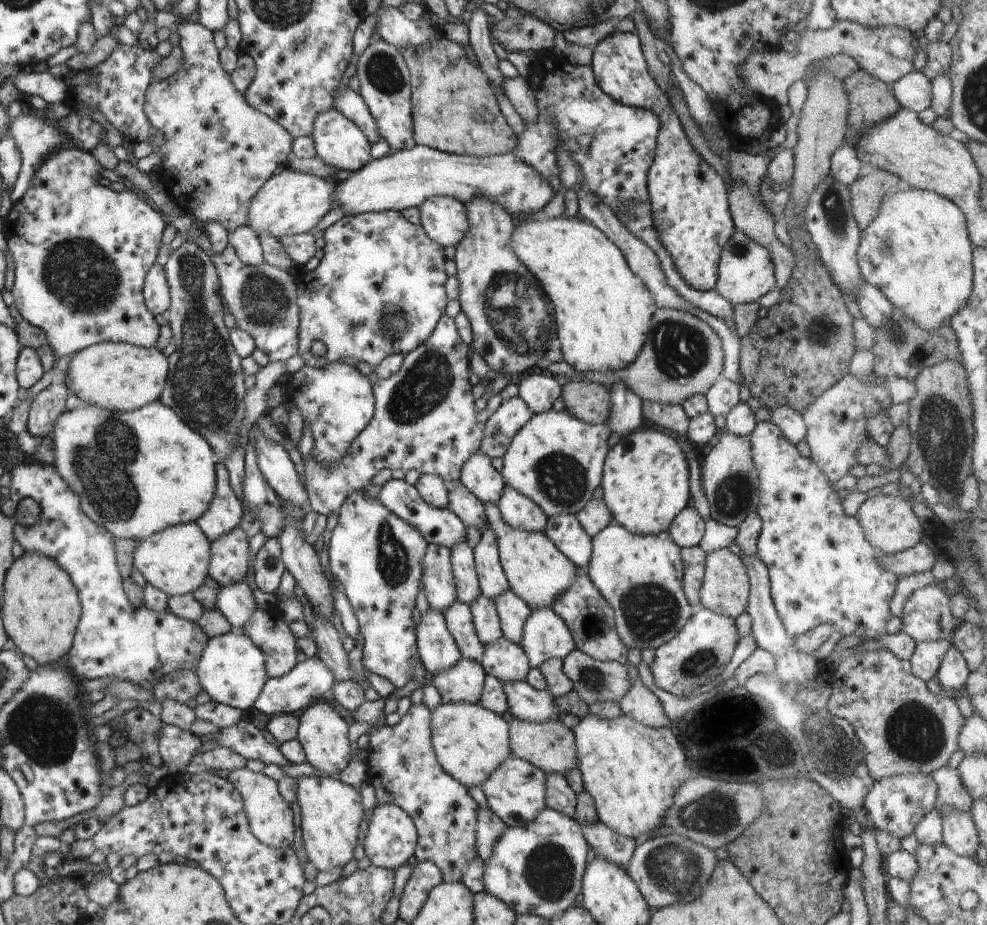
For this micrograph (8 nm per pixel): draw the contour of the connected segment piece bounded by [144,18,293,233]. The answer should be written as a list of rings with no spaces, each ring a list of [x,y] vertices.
[[[183,18],[171,31],[180,36],[179,46],[184,57],[182,67],[166,80],[149,85],[144,106],[151,128],[161,139],[158,146],[152,145],[152,152],[162,156],[158,167],[160,182],[168,190],[171,200],[183,212],[193,215],[194,221],[199,220],[204,226],[218,223],[231,233],[248,224],[248,210],[256,192],[274,173],[285,167],[293,138],[269,116],[248,106],[244,94],[234,88],[231,74],[224,70],[213,33],[208,28]]]

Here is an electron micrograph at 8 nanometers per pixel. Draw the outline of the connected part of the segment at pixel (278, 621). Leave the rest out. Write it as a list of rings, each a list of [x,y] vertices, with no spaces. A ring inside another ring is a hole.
[[[277,604],[256,605],[254,614],[250,616],[250,624],[246,624],[246,628],[243,628],[243,630],[243,634],[248,635],[250,640],[253,640],[254,644],[262,651],[268,679],[284,676],[296,666],[298,662],[296,637],[288,628],[288,624],[282,620]]]

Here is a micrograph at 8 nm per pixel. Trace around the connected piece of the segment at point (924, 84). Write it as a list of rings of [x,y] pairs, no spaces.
[[[912,71],[891,85],[896,100],[902,107],[922,112],[931,106],[932,86],[922,71]]]

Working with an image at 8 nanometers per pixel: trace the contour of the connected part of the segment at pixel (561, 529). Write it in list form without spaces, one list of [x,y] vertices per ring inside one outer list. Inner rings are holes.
[[[576,515],[552,516],[547,520],[544,534],[570,562],[586,570],[592,556],[592,541],[578,524]]]

